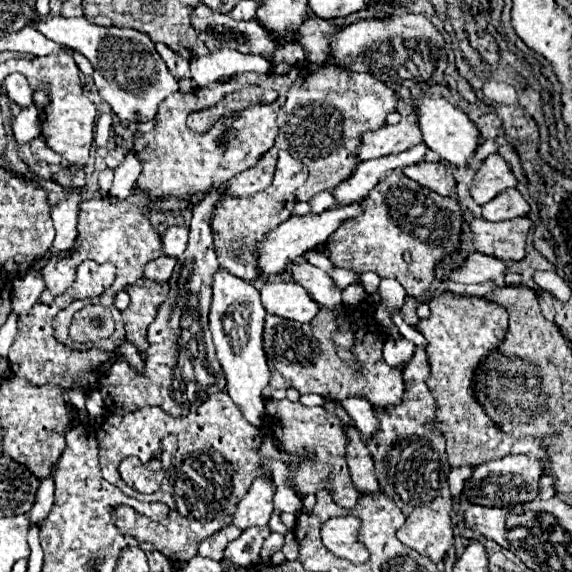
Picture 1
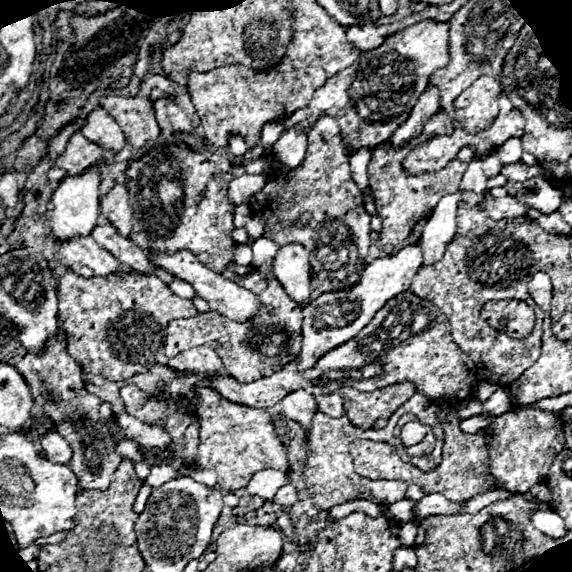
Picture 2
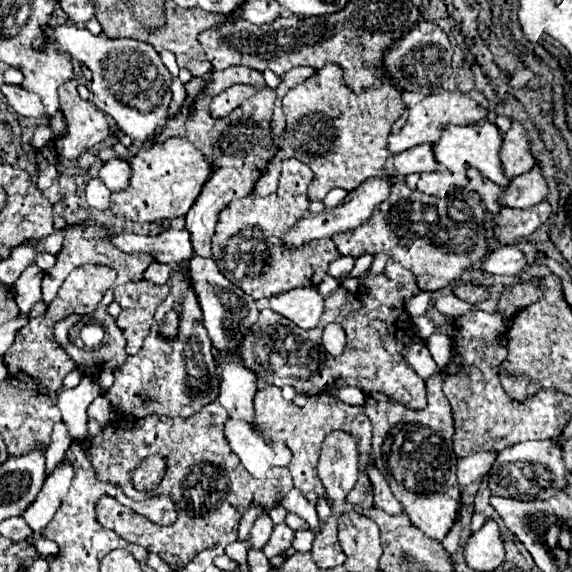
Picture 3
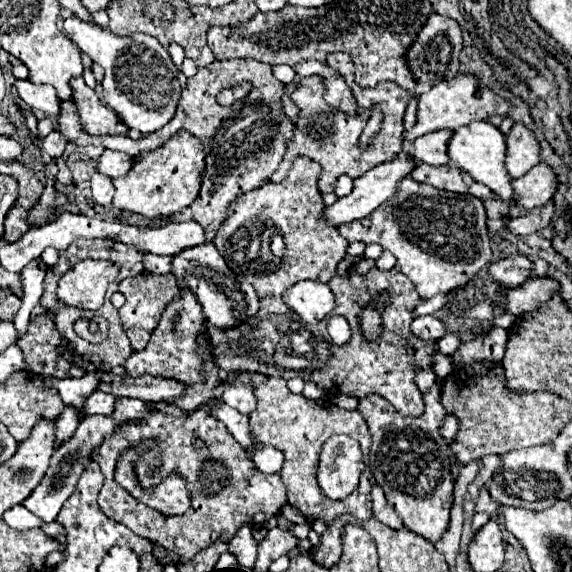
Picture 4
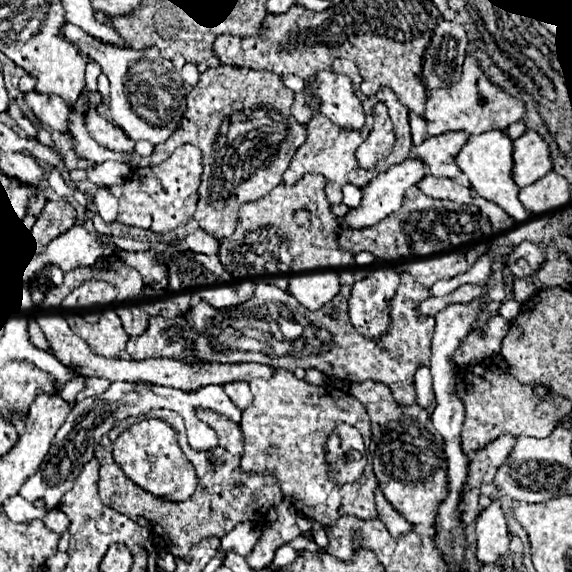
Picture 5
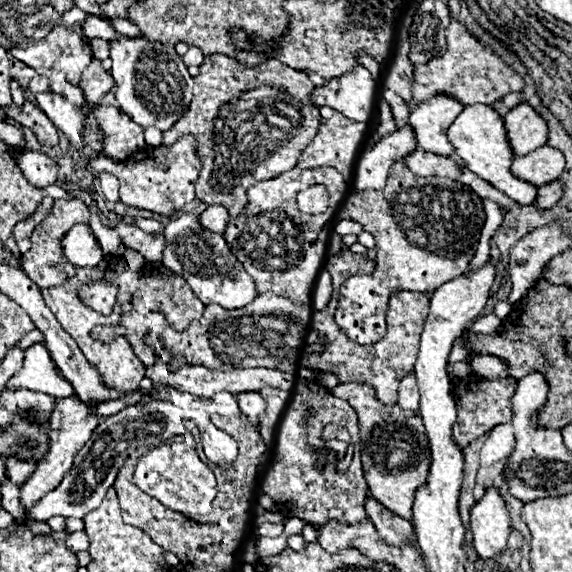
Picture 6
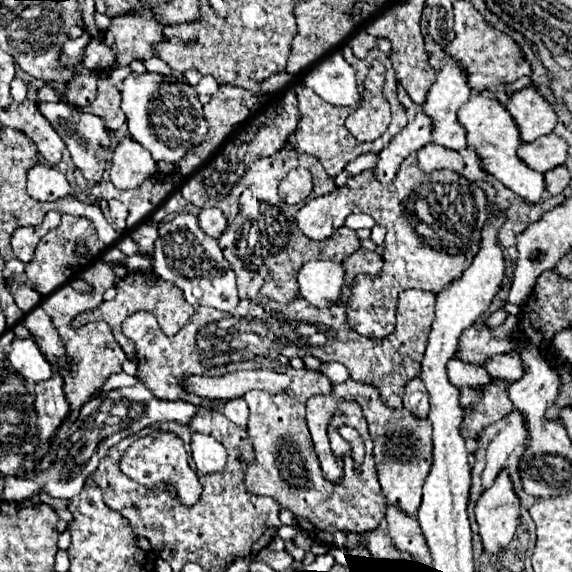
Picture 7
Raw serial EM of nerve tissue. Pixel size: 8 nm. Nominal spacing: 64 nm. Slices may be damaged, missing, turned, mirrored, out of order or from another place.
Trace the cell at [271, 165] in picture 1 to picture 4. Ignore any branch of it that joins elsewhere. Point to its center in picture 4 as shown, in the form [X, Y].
[333, 139]

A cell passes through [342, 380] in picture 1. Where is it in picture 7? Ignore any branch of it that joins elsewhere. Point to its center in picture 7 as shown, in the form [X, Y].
[212, 343]

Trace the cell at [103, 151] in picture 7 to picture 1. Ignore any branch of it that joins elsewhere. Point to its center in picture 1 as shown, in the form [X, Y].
[18, 87]

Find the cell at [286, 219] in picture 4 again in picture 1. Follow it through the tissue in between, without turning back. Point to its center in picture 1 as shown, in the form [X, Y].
[237, 223]

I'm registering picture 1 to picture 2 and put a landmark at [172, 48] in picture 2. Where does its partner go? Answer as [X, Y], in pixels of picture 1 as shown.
[550, 302]

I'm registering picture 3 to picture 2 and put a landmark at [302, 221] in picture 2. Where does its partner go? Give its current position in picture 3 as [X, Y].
[331, 339]

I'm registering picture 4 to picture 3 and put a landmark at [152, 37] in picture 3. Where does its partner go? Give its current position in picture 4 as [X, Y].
[156, 30]

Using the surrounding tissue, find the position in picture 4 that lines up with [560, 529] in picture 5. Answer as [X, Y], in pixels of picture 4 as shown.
[562, 537]

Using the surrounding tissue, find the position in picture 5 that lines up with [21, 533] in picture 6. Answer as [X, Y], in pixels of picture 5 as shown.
[5, 513]

